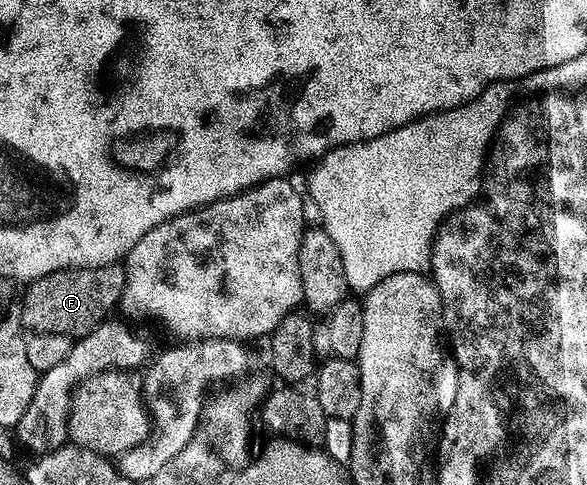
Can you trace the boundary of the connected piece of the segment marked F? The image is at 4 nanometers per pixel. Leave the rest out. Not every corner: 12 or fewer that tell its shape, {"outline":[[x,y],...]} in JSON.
{"outline":[[121,263],[29,281],[27,333],[86,336],[126,291]]}

